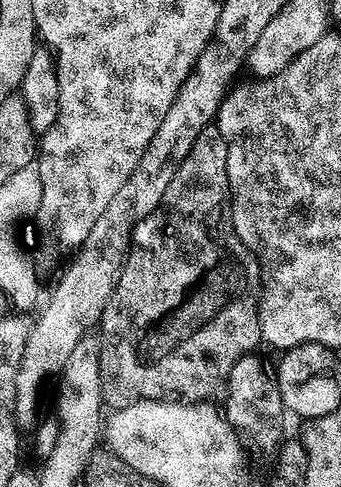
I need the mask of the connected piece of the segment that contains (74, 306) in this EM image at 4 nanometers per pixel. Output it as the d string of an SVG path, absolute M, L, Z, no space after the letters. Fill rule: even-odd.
M161 130L161 134L155 134L152 140L147 144L143 156L139 156L139 164L135 164L135 172L115 192L111 204L103 208L99 218L93 221L88 232L80 239L77 255L73 258L73 263L61 274L61 279L57 282L57 287L53 290L53 299L49 303L44 303L40 311L41 323L34 325L29 331L25 341L26 352L48 352L51 348L59 348L62 355L68 356L80 342L86 337L89 329L96 327L99 322L98 316L105 311L107 300L113 294L113 289L117 283L117 277L121 275L121 270L125 266L125 260L129 257L129 247L133 241L133 229L149 215L156 206L163 200L163 192L167 192L167 184L171 184L171 176L175 176L178 164L187 156L188 145L185 145L187 136L181 133L181 130Z

